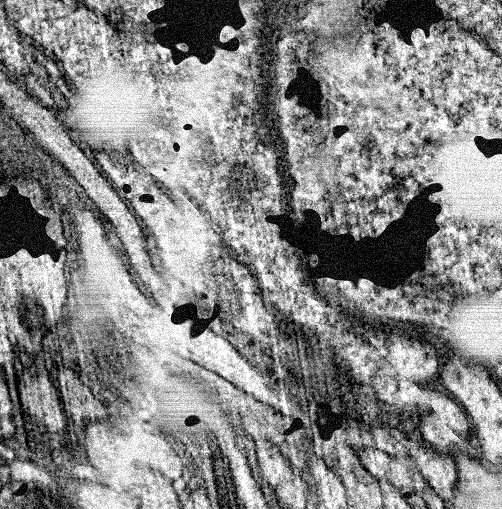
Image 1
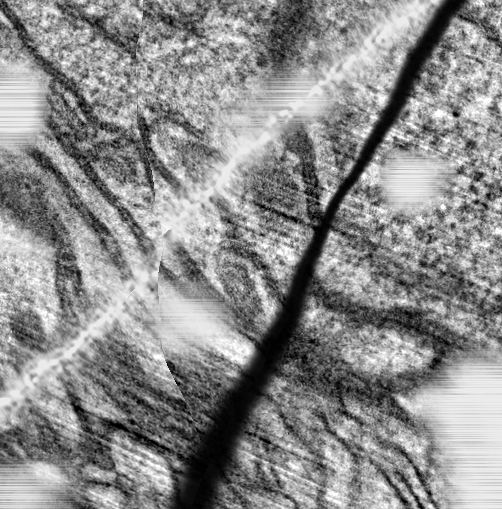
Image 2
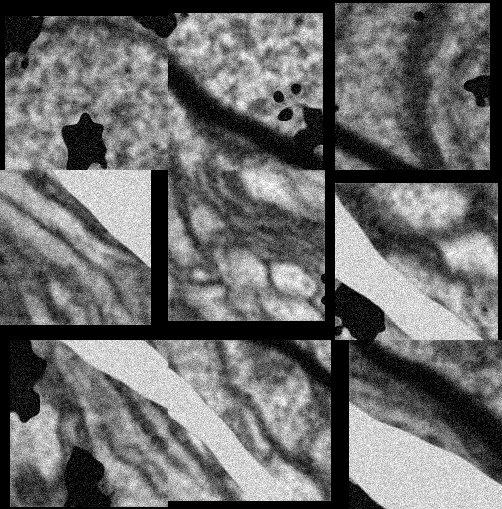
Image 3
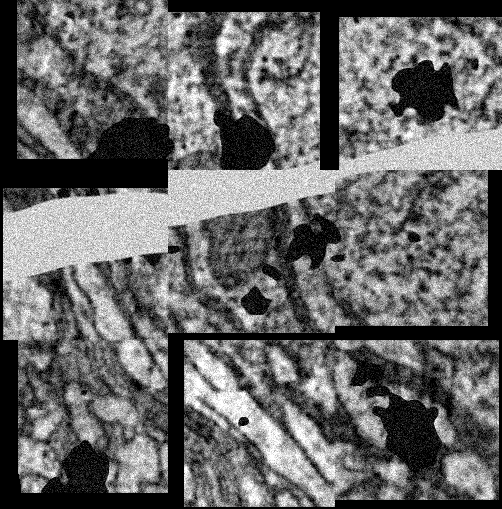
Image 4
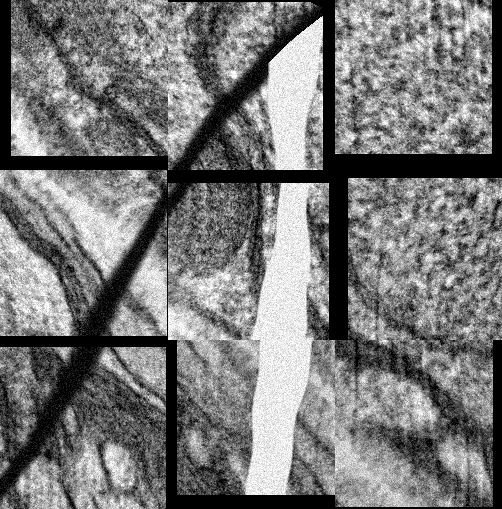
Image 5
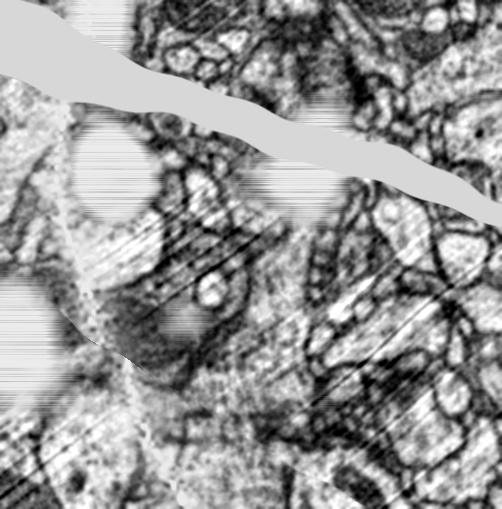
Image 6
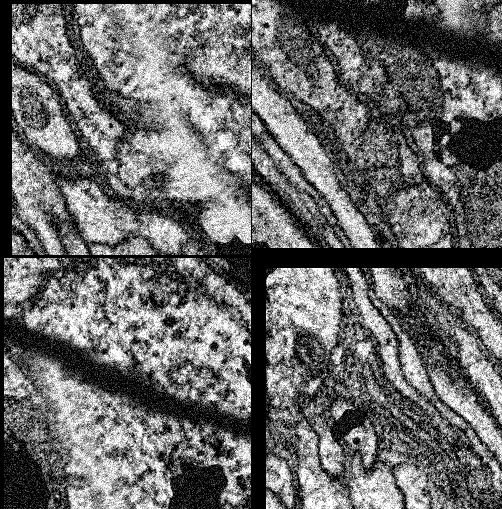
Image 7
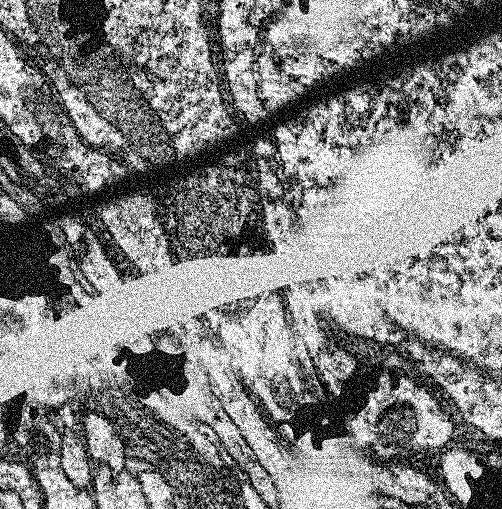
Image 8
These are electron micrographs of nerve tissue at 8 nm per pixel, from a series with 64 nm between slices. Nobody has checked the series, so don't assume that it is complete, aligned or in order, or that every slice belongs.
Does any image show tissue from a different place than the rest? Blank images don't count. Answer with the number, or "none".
6

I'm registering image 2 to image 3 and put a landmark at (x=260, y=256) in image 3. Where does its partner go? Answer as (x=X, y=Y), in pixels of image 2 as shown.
(x=169, y=465)

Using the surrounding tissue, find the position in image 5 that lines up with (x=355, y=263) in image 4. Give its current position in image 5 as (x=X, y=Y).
(x=398, y=255)

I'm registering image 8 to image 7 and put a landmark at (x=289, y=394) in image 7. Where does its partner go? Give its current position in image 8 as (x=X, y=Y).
(x=33, y=398)

